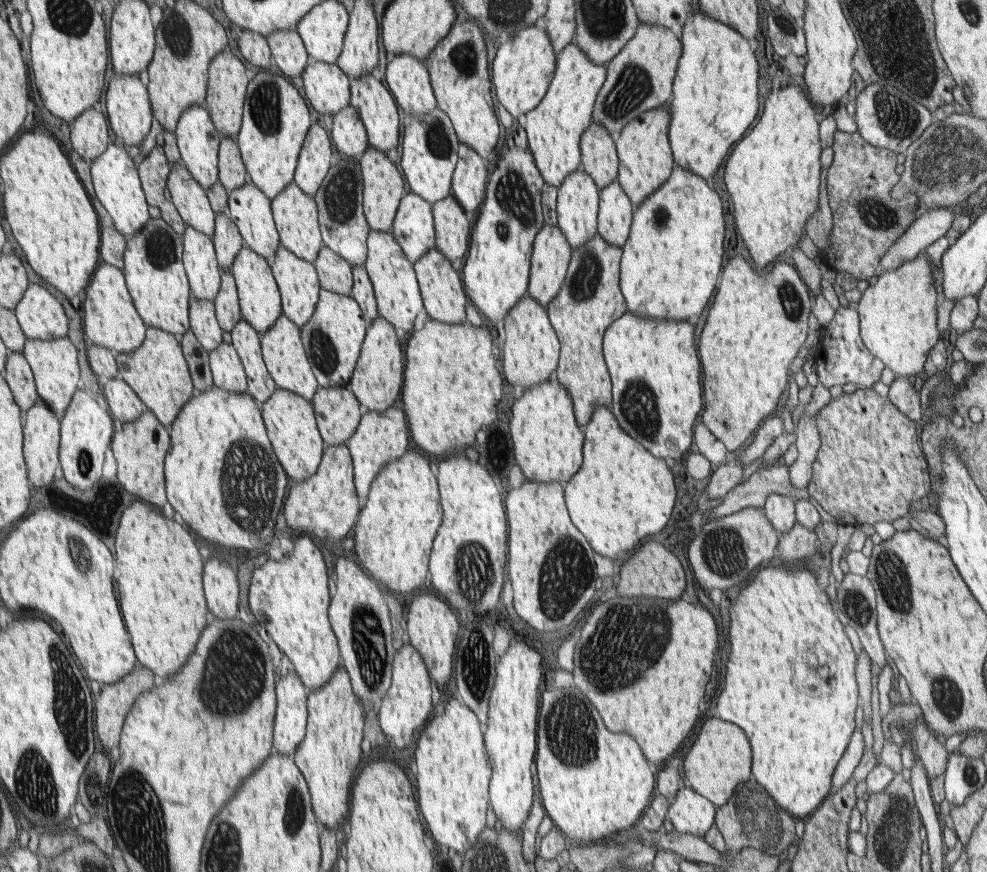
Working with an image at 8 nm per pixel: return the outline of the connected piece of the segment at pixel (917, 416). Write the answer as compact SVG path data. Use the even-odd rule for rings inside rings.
M899 376L890 384L888 400L913 421L920 421L922 418L922 404L920 404L920 394L914 388L909 377Z

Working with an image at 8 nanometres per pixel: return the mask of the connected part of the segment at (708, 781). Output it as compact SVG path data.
M718 716L709 718L702 728L693 745L690 747L689 753L685 756L684 762L684 781L690 782L690 788L704 795L704 798L711 799L716 806L724 807L726 802L734 796L734 788L740 782L750 780L753 768L753 750L748 734L736 723L726 722Z

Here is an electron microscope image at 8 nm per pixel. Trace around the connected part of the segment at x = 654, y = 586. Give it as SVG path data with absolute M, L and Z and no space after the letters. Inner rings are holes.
M655 541L645 542L644 546L631 553L631 557L621 567L620 581L615 585L618 586L618 594L624 597L653 596L666 600L686 597L686 574L680 560L664 545Z

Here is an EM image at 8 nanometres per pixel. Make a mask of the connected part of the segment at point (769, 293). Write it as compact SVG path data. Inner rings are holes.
M736 256L725 266L720 279L716 302L708 310L708 318L700 334L700 360L704 362L704 414L702 423L732 452L748 442L754 430L776 410L780 396L786 392L788 375L797 363L798 351L809 336L808 316L816 302L794 264L774 262L764 270L754 270L742 256Z

